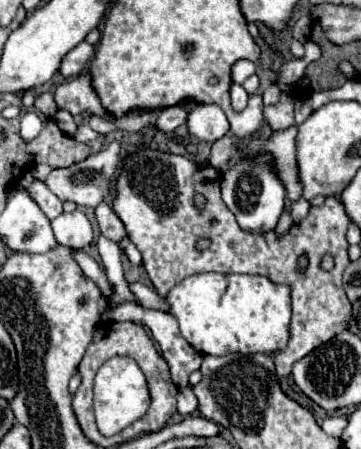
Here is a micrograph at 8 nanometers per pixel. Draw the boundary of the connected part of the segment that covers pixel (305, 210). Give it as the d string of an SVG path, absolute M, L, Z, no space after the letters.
M305 199L298 200L291 204L291 214L294 221L294 224L300 223L309 213L310 206L306 203L309 203Z

